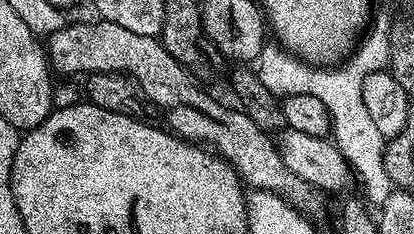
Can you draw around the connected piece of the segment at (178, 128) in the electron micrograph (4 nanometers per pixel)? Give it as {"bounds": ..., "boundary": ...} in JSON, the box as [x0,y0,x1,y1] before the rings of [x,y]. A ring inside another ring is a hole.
{"bounds":[48,18,324,217],"boundary":[[[102,18],[96,22],[70,22],[48,36],[49,66],[58,76],[85,77],[99,73],[127,75],[137,84],[142,96],[165,118],[164,126],[168,130],[180,135],[182,139],[188,139],[190,143],[199,143],[206,149],[212,149],[237,170],[242,184],[281,196],[306,217],[314,217],[324,209],[322,192],[287,169],[279,157],[276,142],[270,132],[255,125],[236,106],[228,107],[227,104],[212,99],[201,88],[204,86],[189,74],[188,69],[175,61],[171,53],[167,53],[158,36],[140,36]]]}

